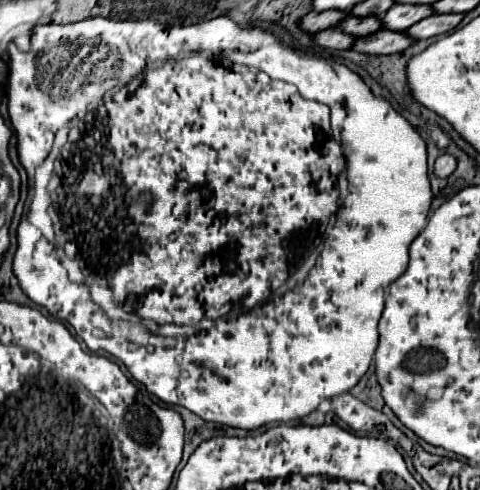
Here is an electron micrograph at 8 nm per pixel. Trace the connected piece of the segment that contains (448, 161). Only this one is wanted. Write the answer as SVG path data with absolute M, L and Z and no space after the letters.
M443 153L435 161L435 175L439 175L439 177L449 177L455 169L457 169L457 159L453 155L449 155L449 153Z

